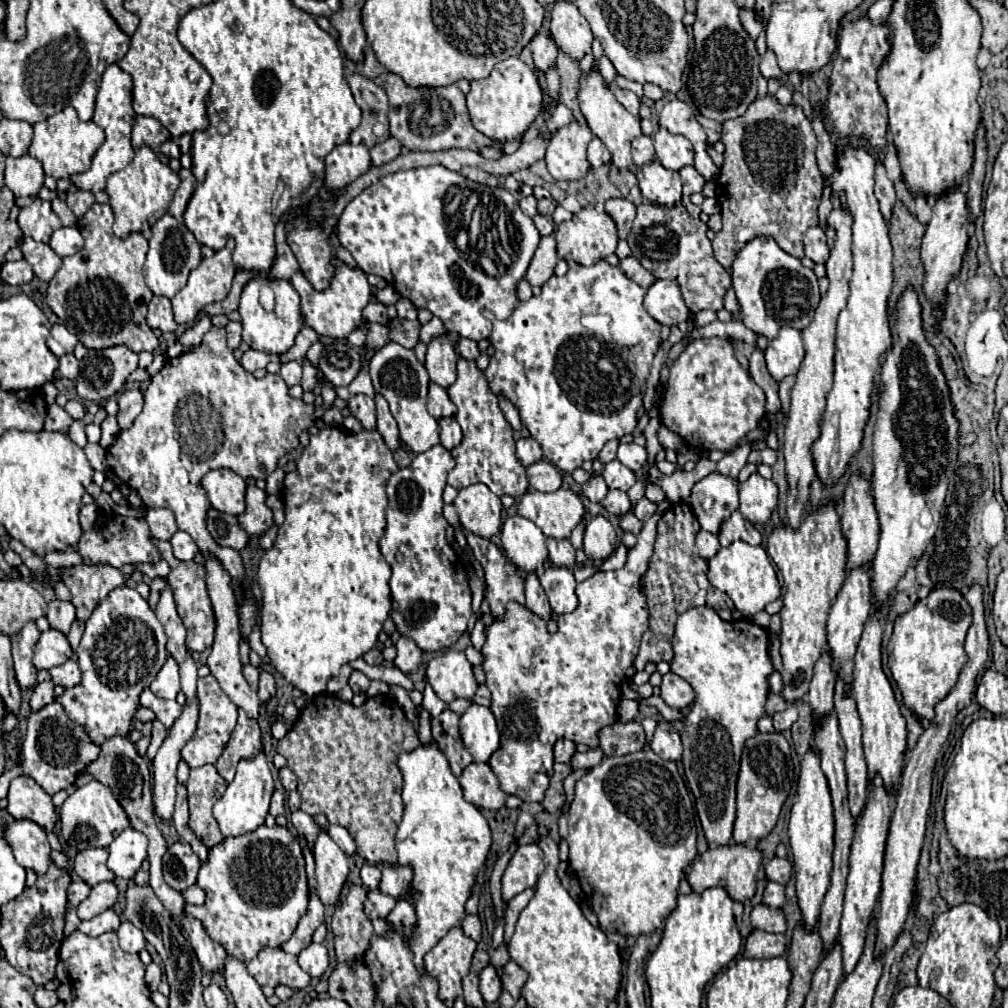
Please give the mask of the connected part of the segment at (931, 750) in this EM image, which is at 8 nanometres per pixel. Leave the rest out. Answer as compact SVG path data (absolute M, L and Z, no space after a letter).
M980 584L970 586L970 590L966 592L966 600L970 602L972 614L974 614L972 626L968 628L968 636L966 636L968 662L964 664L964 668L962 668L962 672L958 676L958 682L950 690L950 694L936 704L936 718L930 722L930 726L920 736L916 748L910 750L910 754L906 758L906 764L904 764L900 790L898 790L898 798L896 798L896 808L894 808L894 814L892 814L890 834L888 834L888 842L886 842L886 852L884 852L882 892L880 892L880 908L878 908L878 918L876 918L876 926L878 926L876 952L878 954L884 954L890 948L890 944L894 944L894 940L902 932L904 922L908 918L910 902L914 900L916 866L918 866L918 858L920 858L920 850L922 850L922 842L924 842L926 816L928 816L928 810L930 810L930 788L932 788L934 764L936 764L936 758L938 758L938 752L940 752L942 744L948 740L950 722L956 718L960 708L966 708L970 704L972 694L976 690L978 672L984 668L984 664L988 660L988 632L986 632L986 622L984 622L982 594L984 594L984 588Z

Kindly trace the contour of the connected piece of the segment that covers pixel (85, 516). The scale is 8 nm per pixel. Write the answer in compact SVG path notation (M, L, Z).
M94 502L82 506L82 510L80 510L80 524L82 524L82 530L84 530L84 532L92 530L96 518L98 518L98 506L96 506Z

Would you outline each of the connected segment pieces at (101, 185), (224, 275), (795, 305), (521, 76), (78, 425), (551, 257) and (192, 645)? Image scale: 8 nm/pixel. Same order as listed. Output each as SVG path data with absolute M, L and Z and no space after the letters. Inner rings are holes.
M112 64L110 68L106 68L106 72L102 76L102 84L100 84L100 90L96 96L96 112L94 112L92 120L98 126L102 126L102 130L106 132L106 140L94 154L90 170L86 170L78 176L72 176L72 184L95 194L106 188L106 180L112 172L124 170L134 158L134 148L130 144L132 126L136 122L136 112L132 108L132 76L128 72L124 72L118 64Z
M230 238L226 242L226 246L218 252L214 252L212 258L204 258L200 262L200 266L196 270L190 272L190 278L188 278L188 284L172 298L172 308L174 308L174 320L180 324L180 326L192 326L192 322L196 320L198 312L212 304L212 302L218 302L218 300L224 300L230 292L230 284L232 284L232 278L236 274L236 266L232 262L232 252L234 252L234 240Z
M758 236L740 248L732 262L730 276L742 310L742 322L752 332L772 340L782 326L804 330L812 322L820 302L818 278L810 268L802 266L798 258L784 252L774 238Z
M512 56L508 60L498 62L488 78L472 80L470 84L472 90L466 96L470 118L482 134L498 142L508 142L522 136L532 126L532 122L540 116L542 88L534 72L520 58Z
M74 420L72 422L72 426L68 428L68 438L72 440L72 442L76 442L78 446L86 446L86 434L84 434L84 422L82 420Z
M544 236L526 272L526 280L530 282L530 286L542 286L544 282L548 282L550 276L554 274L556 262L558 262L556 240L554 236Z
M152 538L152 544L158 548L162 558L165 559L170 568L172 568L170 574L168 574L168 584L174 588L174 598L176 598L176 604L178 604L178 614L180 614L180 618L182 618L186 630L188 630L186 646L188 646L188 650L192 650L192 652L204 652L206 648L212 646L214 626L216 626L212 602L210 602L210 596L208 596L208 590L206 590L206 568L204 568L204 564L196 564L194 560L192 560L192 562L177 560L173 555L170 542Z

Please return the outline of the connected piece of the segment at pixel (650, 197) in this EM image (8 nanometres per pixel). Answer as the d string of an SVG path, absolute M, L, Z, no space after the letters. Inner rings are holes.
M650 162L640 168L640 190L648 202L672 208L682 198L682 180L678 172L666 170L660 162Z

